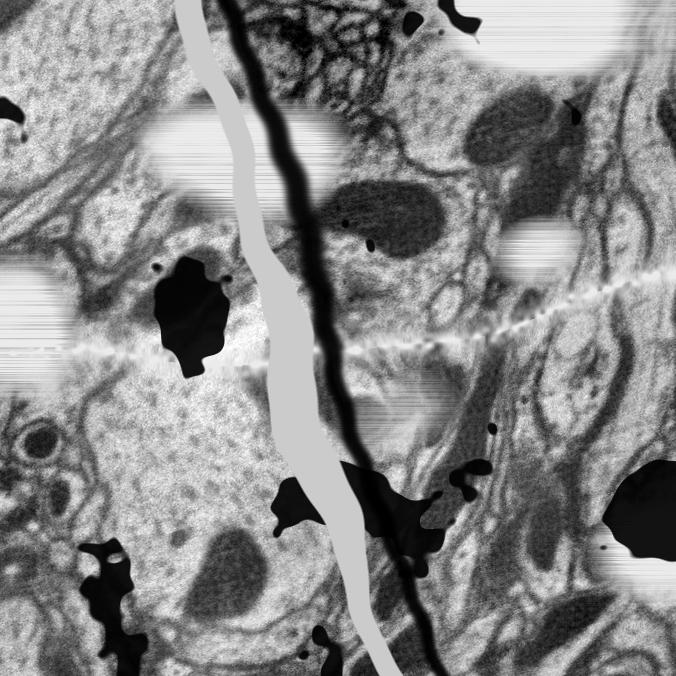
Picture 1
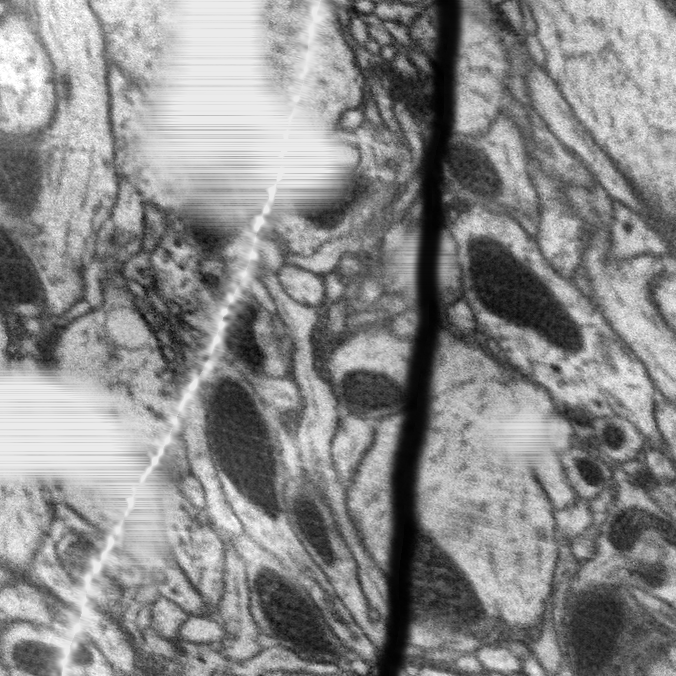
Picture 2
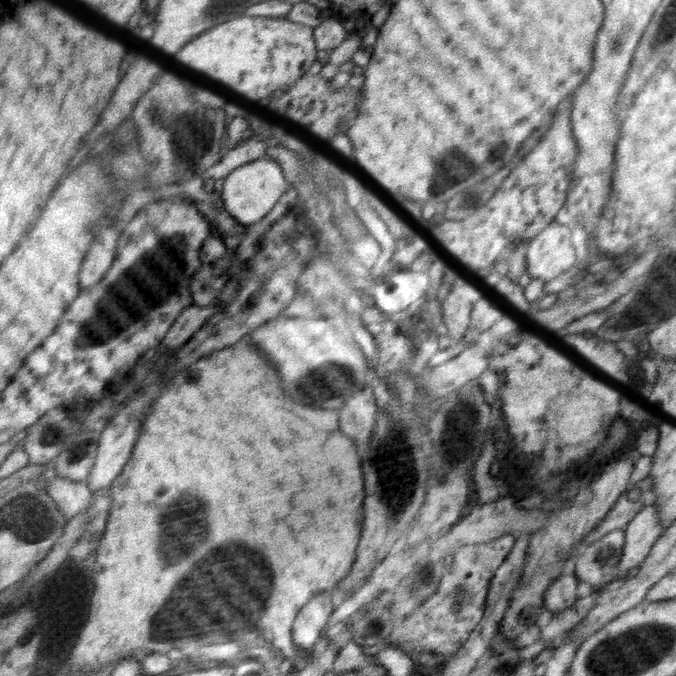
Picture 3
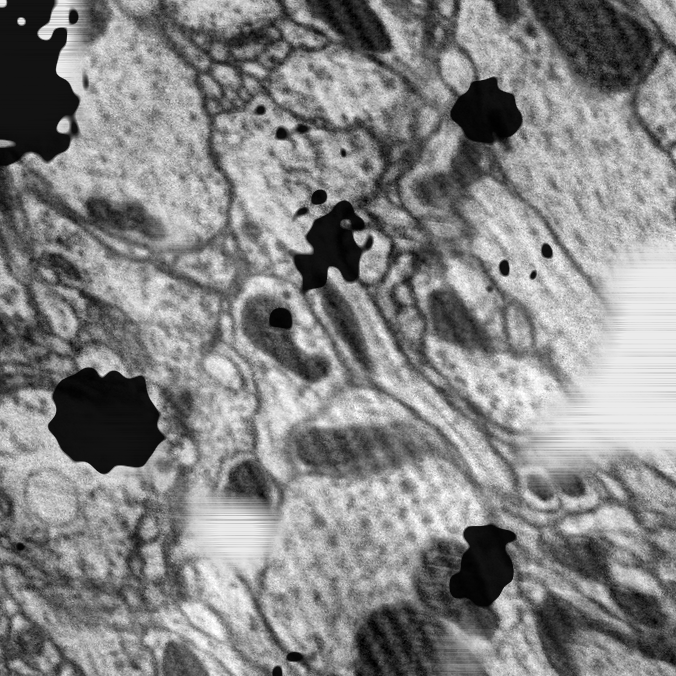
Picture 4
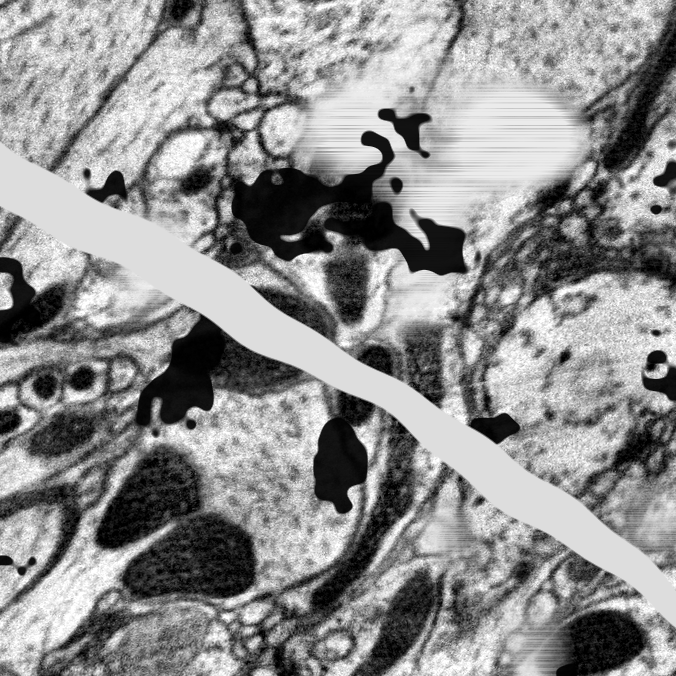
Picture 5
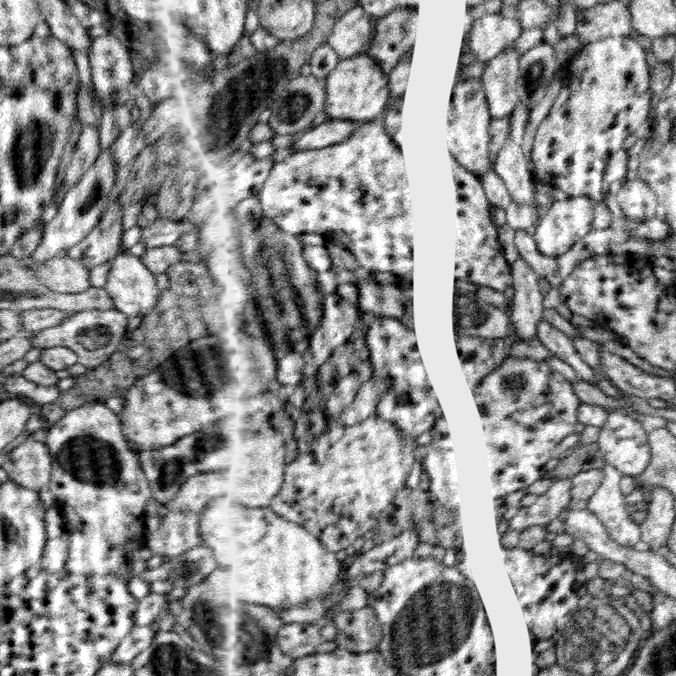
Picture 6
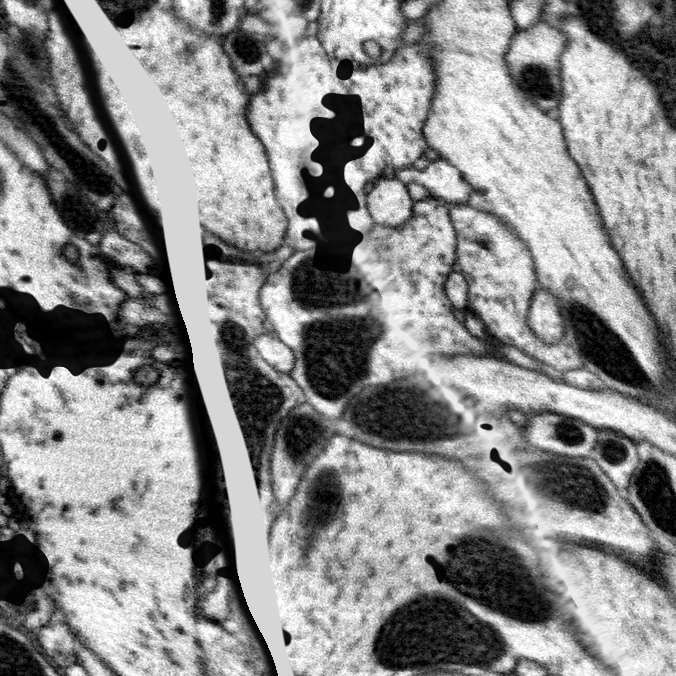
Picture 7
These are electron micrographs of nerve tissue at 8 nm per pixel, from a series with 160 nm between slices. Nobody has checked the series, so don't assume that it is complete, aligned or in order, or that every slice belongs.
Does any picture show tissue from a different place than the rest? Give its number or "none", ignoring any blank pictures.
6

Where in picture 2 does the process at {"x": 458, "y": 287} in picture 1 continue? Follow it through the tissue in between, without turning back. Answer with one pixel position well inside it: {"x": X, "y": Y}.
{"x": 306, "y": 288}

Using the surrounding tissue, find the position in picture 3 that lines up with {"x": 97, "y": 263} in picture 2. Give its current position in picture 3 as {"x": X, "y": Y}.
{"x": 574, "y": 285}

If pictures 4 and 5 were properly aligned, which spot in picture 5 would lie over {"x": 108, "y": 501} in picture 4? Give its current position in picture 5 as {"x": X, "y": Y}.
{"x": 531, "y": 382}

